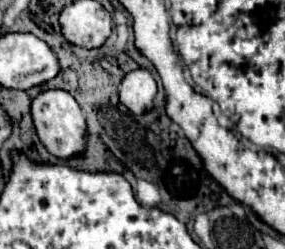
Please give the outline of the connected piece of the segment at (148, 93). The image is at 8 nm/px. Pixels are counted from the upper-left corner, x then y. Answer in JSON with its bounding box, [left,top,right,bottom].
[119,68,157,114]

